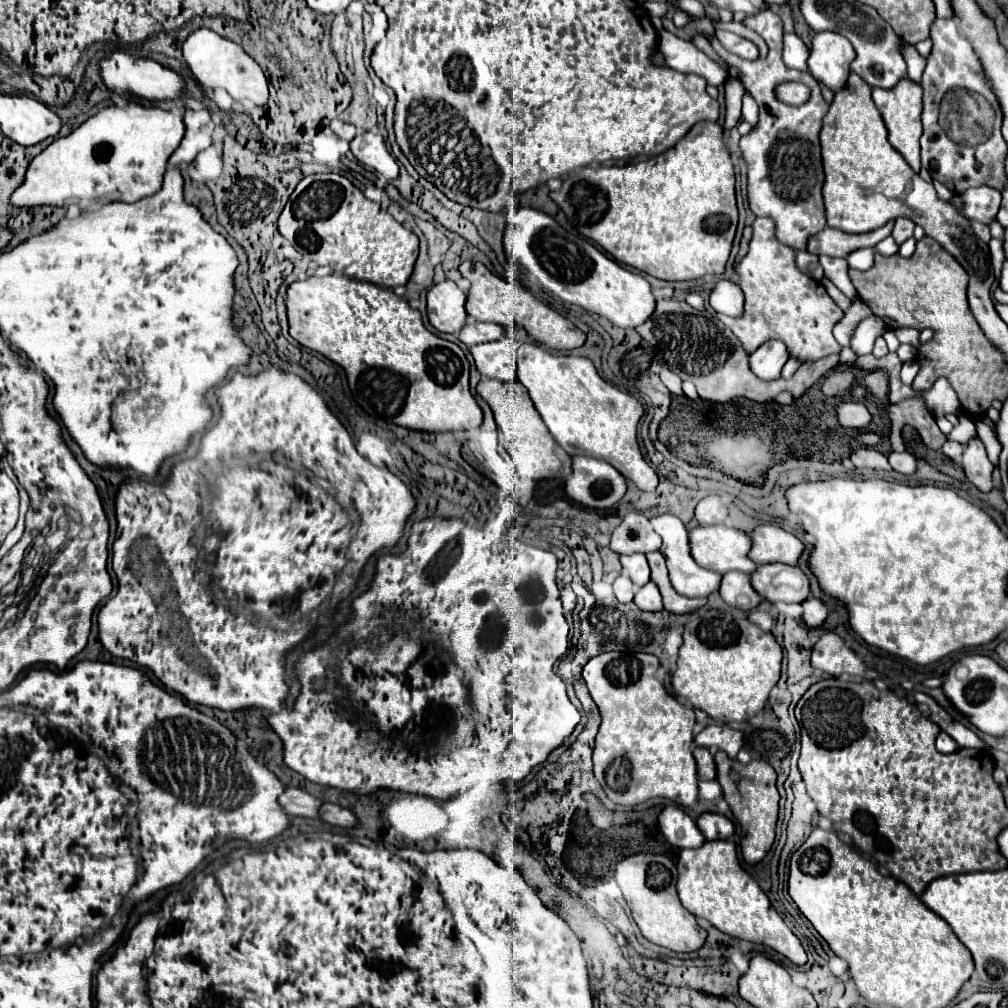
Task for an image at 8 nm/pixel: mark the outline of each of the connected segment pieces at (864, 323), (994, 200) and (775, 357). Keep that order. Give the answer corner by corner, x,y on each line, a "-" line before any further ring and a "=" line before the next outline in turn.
873,314
867,316
867,318
863,318
863,320
855,326
855,330
853,330
853,334
851,334
851,350
853,350
857,356
869,354
869,352
873,350
875,338
883,336
885,330
887,330
887,326
885,326
885,322
883,322
881,318
877,318
877,316
873,316
=
979,186
979,188
969,188
961,194
965,202
965,214
969,218
979,218
979,222
987,222
995,218
1001,202
1001,192
989,186
=
769,340
749,356
749,364
757,378
777,380
781,378
781,368
785,366
787,358
789,358
787,346
781,340

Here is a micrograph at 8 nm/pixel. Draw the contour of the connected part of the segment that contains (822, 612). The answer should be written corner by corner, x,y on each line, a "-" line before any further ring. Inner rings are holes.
809,598
809,600
805,600
803,604
803,620
805,620
805,624
807,626
811,626
811,628
817,628
817,626
821,626
825,620
827,620
827,616
829,616
829,608
827,608
827,604
823,602
823,600
817,600
817,598

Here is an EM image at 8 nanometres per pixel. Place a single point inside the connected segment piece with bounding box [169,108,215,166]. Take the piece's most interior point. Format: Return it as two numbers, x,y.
199,125

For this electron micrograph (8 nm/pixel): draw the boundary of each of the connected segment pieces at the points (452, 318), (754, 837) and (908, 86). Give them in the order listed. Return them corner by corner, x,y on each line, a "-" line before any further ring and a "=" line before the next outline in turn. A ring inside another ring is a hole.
451,280
431,286
427,292
427,316
439,332
459,334
465,326
465,292
=
721,750
715,754
715,764
717,764
717,782
723,788
723,798
729,804
733,816
741,824
743,860
747,864
757,864
765,858
775,840
775,824
779,818
779,792
775,786
777,774
773,766
763,760
751,760
749,764
741,764
737,760
731,760
=
905,78
905,82
901,82
901,86
897,86
897,90
873,90
873,102
879,108
883,122
889,130
889,142
891,146
905,158
905,162
919,172
919,138
923,134
923,126
921,126
921,108
923,108
923,92
919,84
913,84
911,80

